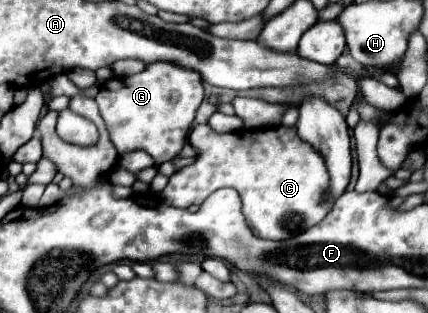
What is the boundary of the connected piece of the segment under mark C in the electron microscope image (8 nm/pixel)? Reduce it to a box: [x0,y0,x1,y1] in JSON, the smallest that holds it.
[159,125,331,241]

